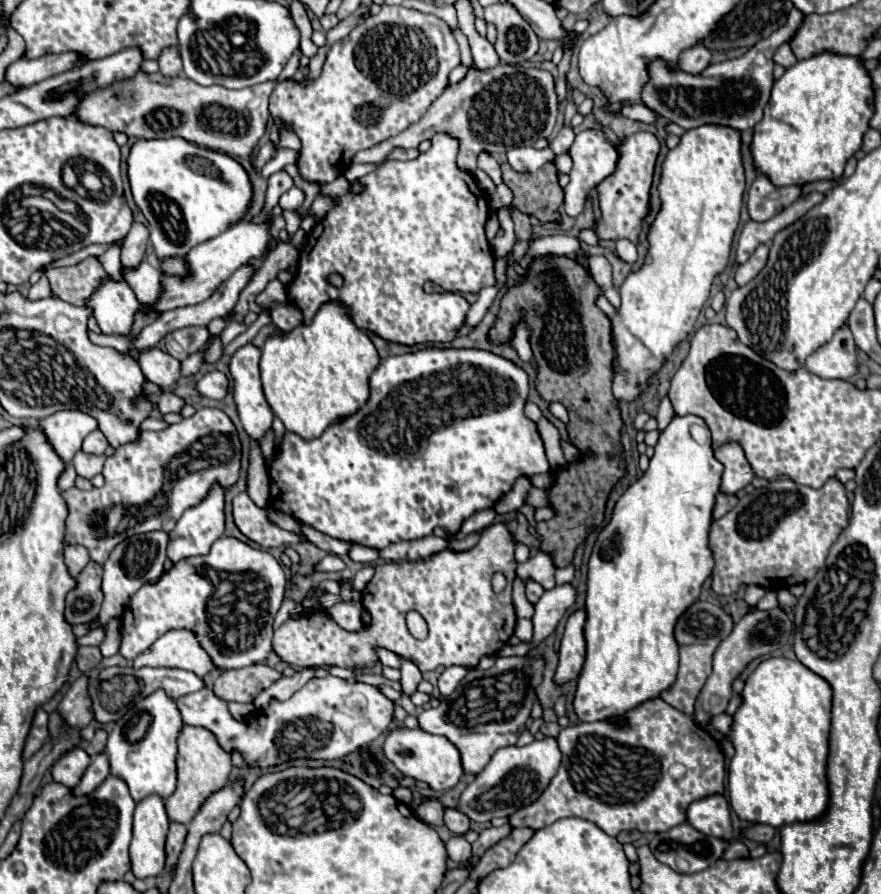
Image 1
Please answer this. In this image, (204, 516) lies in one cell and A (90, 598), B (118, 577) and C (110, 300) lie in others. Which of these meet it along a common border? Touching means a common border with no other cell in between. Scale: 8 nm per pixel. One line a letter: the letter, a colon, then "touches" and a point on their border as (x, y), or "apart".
A: apart
B: touches (166, 546)
C: apart

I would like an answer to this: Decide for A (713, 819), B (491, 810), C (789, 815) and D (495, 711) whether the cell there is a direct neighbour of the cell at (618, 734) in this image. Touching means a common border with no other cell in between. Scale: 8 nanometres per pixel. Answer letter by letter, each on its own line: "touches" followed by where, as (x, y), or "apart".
A: touches (698, 800)
B: touches (547, 785)
C: touches (726, 777)
D: apart

